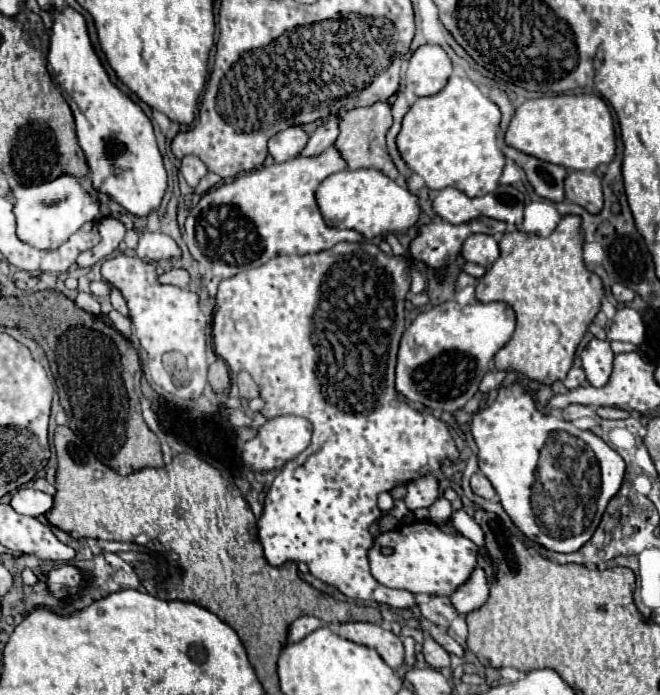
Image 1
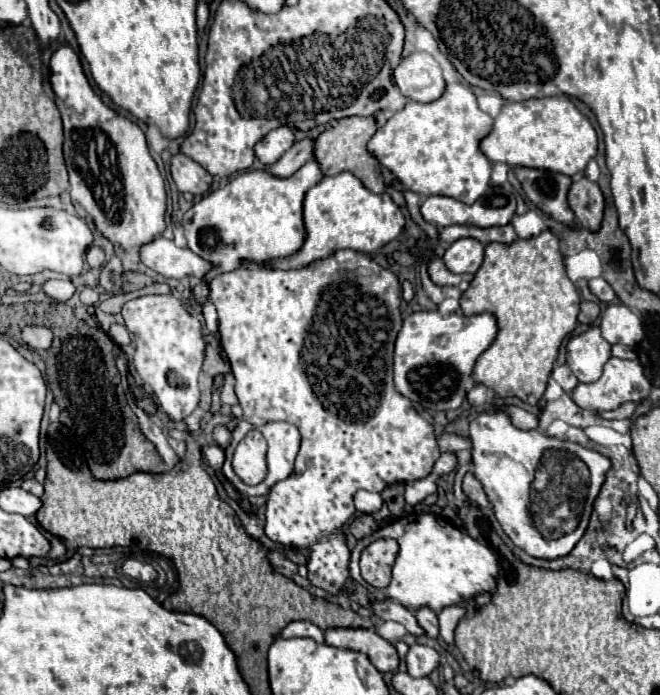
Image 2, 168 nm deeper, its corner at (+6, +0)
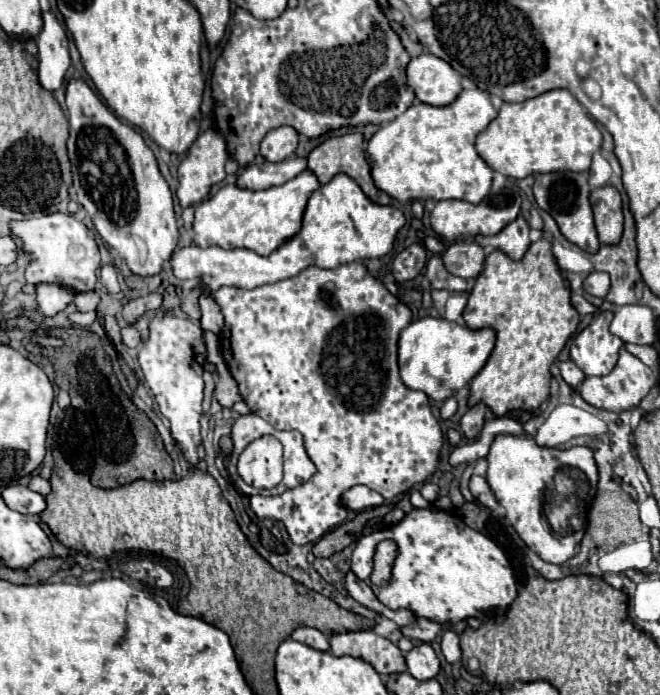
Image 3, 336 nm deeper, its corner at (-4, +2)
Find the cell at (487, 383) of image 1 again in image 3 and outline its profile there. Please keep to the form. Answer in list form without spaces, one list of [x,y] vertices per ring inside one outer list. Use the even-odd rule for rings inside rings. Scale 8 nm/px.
[[[485,404],[473,406],[459,422],[461,434],[467,436],[467,438],[477,438],[481,428],[483,428],[483,418],[485,418]]]

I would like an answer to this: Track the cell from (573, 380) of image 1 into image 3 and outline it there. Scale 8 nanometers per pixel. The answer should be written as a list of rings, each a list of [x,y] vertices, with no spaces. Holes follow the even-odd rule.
[[[567,360],[567,362],[557,362],[557,366],[559,366],[559,370],[561,370],[563,380],[565,380],[569,386],[577,388],[577,386],[583,382],[585,374],[583,374],[583,372],[575,366],[575,362],[573,362],[573,360]]]

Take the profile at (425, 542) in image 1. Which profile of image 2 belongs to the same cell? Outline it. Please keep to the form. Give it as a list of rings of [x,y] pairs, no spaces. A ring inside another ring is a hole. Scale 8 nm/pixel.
[[[407,514],[393,524],[377,530],[375,534],[361,538],[357,546],[351,550],[351,576],[357,584],[365,586],[369,592],[377,594],[377,590],[363,580],[359,570],[361,552],[377,538],[393,538],[399,542],[399,554],[393,566],[393,580],[385,590],[379,590],[385,598],[401,602],[403,606],[417,610],[421,606],[429,606],[439,612],[445,606],[459,604],[467,598],[473,598],[485,590],[495,590],[497,576],[497,558],[491,548],[473,540],[467,532],[447,522],[441,514]]]

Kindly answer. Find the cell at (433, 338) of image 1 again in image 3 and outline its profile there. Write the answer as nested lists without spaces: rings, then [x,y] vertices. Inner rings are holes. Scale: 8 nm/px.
[[[421,318],[411,322],[399,334],[397,362],[399,374],[407,388],[425,392],[431,400],[443,402],[453,396],[453,390],[467,386],[473,376],[485,366],[495,346],[495,332],[491,328],[469,330],[443,318]]]

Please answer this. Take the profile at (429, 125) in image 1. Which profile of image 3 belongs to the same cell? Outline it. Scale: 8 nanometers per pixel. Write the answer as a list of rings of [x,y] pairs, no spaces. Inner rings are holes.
[[[463,90],[457,96],[457,100],[447,106],[429,106],[417,100],[401,116],[397,116],[389,124],[383,124],[367,142],[367,154],[371,160],[371,176],[375,186],[403,204],[415,200],[425,202],[425,200],[447,200],[447,198],[479,204],[479,200],[483,200],[491,188],[493,170],[477,154],[475,138],[483,128],[487,128],[487,124],[495,116],[497,110],[493,108],[489,94],[483,90]]]

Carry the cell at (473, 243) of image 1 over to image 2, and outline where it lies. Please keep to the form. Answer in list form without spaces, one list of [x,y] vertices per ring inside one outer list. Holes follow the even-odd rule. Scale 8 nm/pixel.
[[[461,238],[453,242],[443,256],[445,266],[455,274],[475,274],[483,262],[485,256],[485,244],[481,244],[475,238]]]

